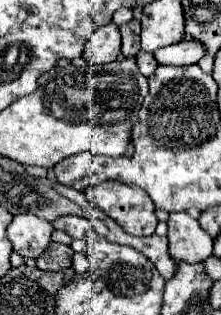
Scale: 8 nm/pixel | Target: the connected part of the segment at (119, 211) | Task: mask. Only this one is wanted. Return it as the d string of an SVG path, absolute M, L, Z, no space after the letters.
M104 182L86 190L88 202L118 222L132 236L150 236L156 230L158 218L154 204L144 196L142 188L124 186L120 182Z

